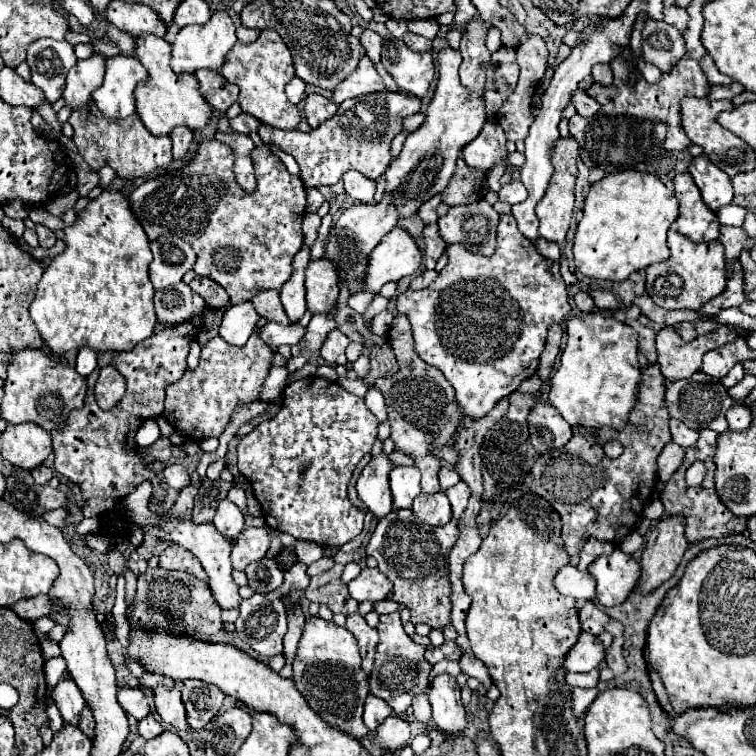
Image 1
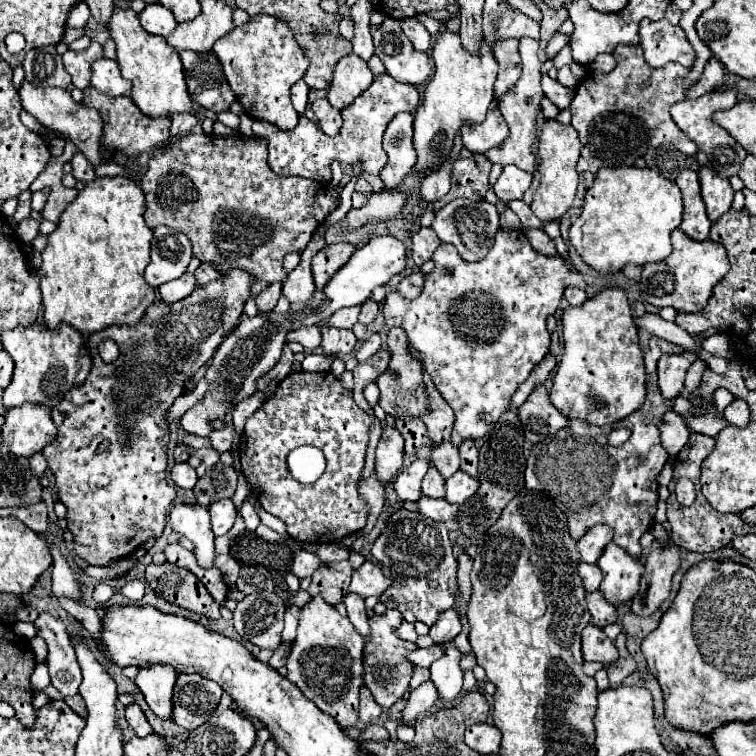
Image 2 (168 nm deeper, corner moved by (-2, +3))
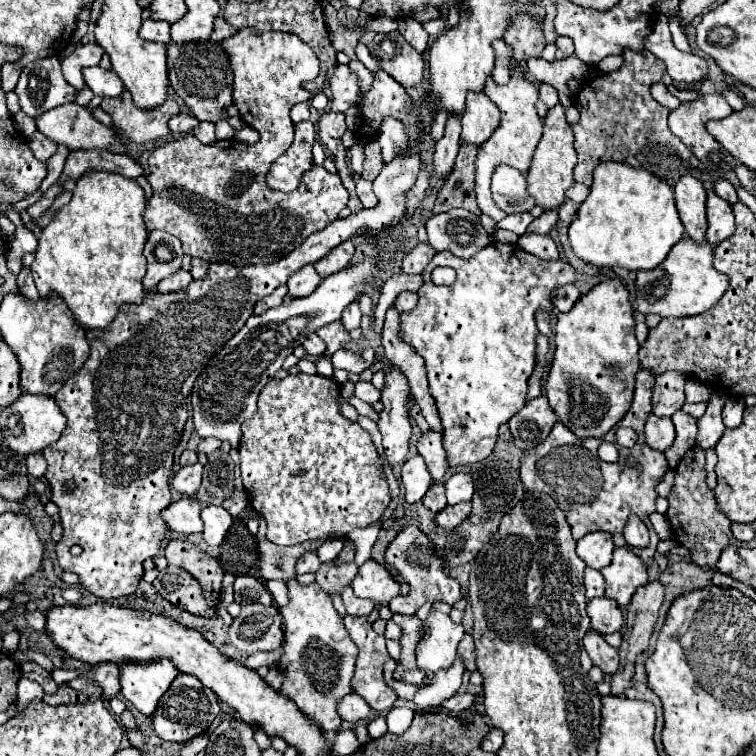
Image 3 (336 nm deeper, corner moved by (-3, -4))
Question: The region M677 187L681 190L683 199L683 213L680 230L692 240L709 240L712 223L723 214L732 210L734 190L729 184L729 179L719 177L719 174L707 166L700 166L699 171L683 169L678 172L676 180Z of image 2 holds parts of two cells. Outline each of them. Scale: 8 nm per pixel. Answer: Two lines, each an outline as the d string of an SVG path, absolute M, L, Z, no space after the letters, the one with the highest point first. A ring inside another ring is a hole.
M700 166L698 176L706 212L713 223L732 210L734 190L729 184L729 179L719 177L713 168Z
M683 169L674 181L683 199L682 222L678 227L692 240L709 240L712 223L702 198L698 171Z

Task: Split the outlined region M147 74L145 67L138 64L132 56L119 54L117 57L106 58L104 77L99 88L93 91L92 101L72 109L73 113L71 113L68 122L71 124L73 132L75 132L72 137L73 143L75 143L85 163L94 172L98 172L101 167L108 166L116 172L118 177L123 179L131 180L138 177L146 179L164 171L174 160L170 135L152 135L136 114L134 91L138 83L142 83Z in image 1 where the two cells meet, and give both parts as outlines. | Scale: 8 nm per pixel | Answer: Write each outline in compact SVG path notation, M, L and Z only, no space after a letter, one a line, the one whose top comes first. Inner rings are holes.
M132 56L106 58L105 72L92 101L105 117L125 119L136 114L134 91L147 76L145 67Z
M93 101L72 110L68 122L75 132L73 143L94 172L108 166L123 179L146 179L164 171L174 160L170 135L152 135L137 114L125 119L109 119L97 109Z

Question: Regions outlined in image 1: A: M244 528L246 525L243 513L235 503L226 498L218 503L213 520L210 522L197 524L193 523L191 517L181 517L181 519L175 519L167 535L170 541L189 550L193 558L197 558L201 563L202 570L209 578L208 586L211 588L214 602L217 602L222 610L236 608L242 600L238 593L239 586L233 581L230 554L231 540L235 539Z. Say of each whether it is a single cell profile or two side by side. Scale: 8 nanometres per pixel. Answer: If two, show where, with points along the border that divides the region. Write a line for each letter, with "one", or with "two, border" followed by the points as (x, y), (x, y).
A: two, border (211, 520), (213, 526), (230, 541)

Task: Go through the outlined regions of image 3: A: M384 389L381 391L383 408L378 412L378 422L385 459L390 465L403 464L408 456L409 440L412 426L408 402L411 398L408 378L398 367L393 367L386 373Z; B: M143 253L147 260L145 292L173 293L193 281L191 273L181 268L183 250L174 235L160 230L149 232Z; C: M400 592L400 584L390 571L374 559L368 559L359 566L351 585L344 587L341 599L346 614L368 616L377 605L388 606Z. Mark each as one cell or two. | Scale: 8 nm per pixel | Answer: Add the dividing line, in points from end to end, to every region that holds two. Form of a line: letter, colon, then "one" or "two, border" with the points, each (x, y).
A: one
B: two, border (180, 268), (163, 278), (156, 285), (156, 290)
C: two, border (351, 585), (353, 592), (357, 596), (370, 598), (377, 604)

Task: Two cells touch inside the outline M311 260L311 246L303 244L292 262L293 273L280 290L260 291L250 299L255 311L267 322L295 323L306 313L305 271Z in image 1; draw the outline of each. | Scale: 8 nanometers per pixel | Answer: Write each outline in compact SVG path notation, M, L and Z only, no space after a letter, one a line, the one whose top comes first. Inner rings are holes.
M303 244L292 262L293 273L280 289L280 301L293 323L299 321L306 313L305 271L311 260L311 246Z
M268 289L260 291L250 299L255 311L260 317L267 319L267 322L277 322L282 324L290 324L289 317L280 301L280 290Z

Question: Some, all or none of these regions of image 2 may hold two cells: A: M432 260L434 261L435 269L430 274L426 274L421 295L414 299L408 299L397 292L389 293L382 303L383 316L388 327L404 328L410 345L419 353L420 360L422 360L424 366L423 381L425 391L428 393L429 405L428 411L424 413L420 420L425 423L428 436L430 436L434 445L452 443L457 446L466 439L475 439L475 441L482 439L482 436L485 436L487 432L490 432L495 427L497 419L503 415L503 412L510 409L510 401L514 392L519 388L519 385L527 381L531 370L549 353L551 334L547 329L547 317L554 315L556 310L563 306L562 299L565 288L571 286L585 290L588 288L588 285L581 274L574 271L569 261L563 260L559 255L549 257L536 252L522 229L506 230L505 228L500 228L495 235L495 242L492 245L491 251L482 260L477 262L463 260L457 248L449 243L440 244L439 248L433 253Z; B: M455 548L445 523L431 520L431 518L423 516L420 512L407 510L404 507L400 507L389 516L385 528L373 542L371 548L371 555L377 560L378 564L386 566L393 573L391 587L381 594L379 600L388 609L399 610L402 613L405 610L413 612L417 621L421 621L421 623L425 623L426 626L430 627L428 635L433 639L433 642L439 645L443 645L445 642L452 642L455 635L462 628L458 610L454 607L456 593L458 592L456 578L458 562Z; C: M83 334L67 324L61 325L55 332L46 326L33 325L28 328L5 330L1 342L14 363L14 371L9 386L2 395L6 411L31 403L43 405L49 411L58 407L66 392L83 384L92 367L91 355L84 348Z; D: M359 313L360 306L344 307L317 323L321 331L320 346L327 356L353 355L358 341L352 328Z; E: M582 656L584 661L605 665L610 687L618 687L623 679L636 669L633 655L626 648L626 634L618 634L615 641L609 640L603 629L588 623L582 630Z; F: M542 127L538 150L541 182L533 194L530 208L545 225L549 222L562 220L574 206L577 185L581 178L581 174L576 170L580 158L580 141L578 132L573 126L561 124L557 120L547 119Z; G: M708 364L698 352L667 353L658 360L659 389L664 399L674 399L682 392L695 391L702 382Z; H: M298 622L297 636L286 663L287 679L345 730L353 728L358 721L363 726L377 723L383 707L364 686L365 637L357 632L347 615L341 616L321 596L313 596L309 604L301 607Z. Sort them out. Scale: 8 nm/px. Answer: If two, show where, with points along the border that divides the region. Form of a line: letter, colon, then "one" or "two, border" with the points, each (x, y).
A: two, border (424, 371), (428, 373), (439, 394), (453, 413), (452, 442)
B: two, border (453, 607), (445, 609), (429, 626)
C: one
D: two, border (320, 329), (324, 325), (351, 329)
E: two, border (614, 641), (618, 655), (611, 663), (605, 666)
F: one
G: two, border (700, 357), (686, 370), (683, 382), (685, 391)
H: two, border (363, 685), (358, 693), (359, 720)

